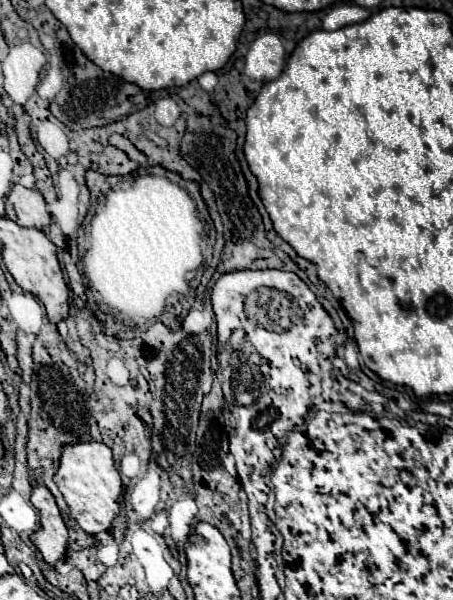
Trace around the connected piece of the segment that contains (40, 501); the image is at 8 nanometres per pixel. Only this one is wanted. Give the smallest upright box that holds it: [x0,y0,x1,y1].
[31,487,67,567]

